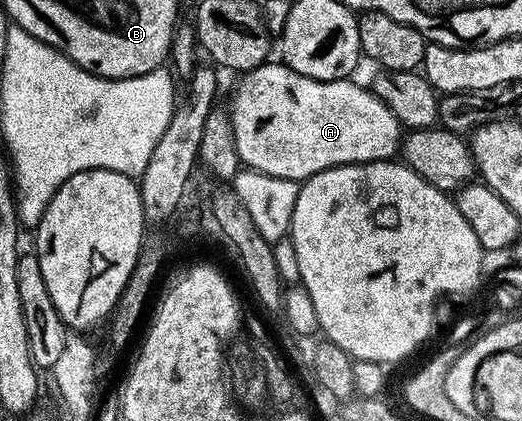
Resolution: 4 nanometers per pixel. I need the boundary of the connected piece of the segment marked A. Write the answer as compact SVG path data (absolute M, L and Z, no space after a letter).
M274 61L245 73L232 94L234 144L247 169L303 180L335 166L397 157L402 127L379 93L363 90L352 80L319 82Z

